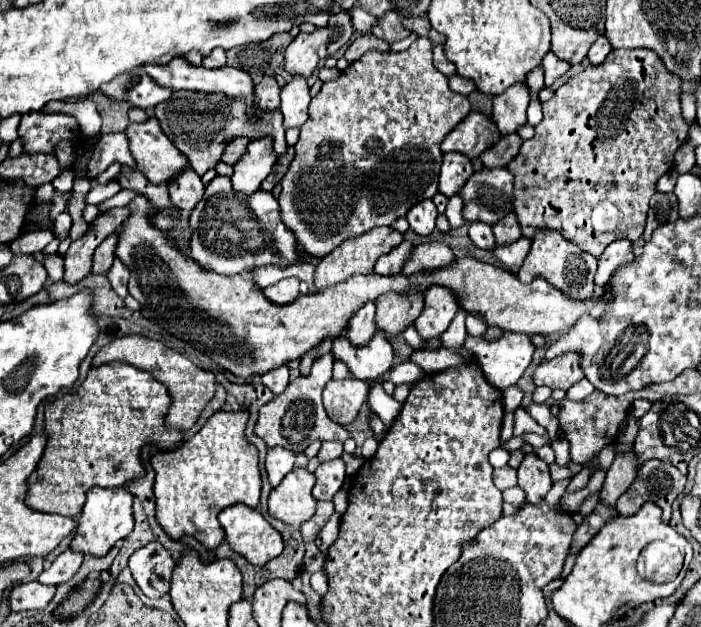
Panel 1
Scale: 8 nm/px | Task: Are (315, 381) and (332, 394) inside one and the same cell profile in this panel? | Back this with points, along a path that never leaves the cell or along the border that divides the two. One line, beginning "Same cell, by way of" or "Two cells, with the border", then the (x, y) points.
Two cells, with the border (332, 379), (325, 385), (325, 388), (323, 389), (323, 405), (325, 411), (327, 412), (327, 415), (329, 415), (329, 417), (336, 424), (345, 426)

